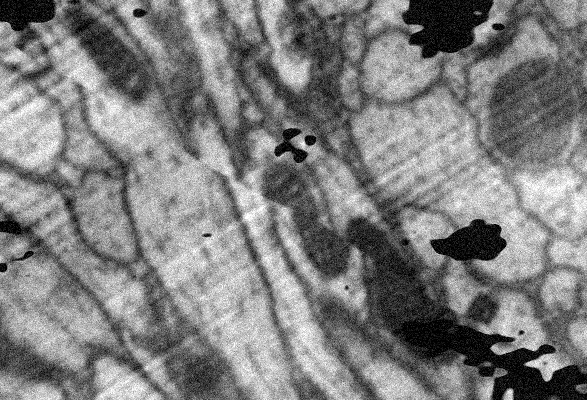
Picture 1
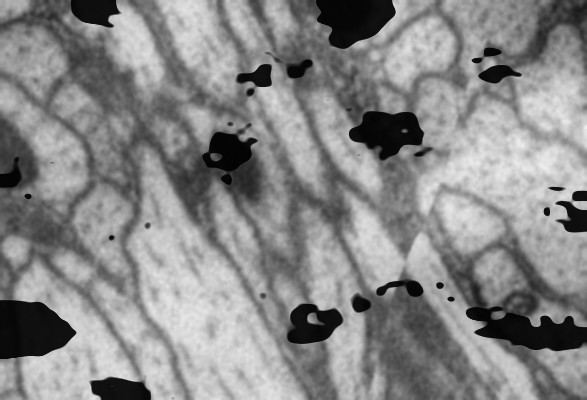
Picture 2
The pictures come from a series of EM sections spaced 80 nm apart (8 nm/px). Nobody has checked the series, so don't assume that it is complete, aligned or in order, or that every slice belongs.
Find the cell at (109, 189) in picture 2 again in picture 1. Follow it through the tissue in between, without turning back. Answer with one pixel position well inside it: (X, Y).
(99, 205)

